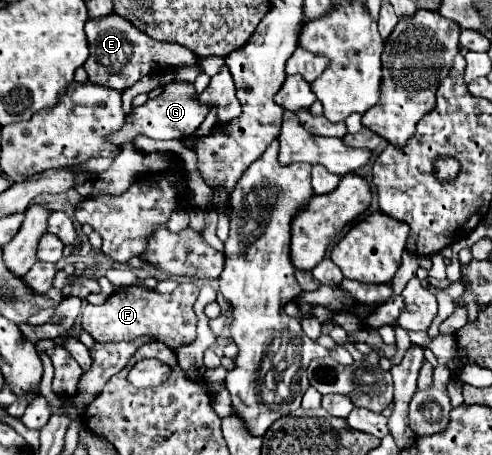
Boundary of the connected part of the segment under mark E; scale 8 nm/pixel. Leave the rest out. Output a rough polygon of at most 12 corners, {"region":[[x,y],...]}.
{"region":[[122,16],[90,18],[88,80],[126,90],[196,64]]}

